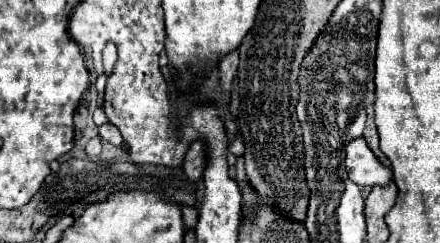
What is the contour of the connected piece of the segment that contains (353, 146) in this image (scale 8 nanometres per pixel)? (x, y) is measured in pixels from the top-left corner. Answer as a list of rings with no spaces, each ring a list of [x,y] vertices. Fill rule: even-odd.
[[[355,138],[347,144],[347,158],[345,158],[347,174],[357,186],[387,186],[393,172],[385,168],[375,154],[369,150],[363,138]]]

